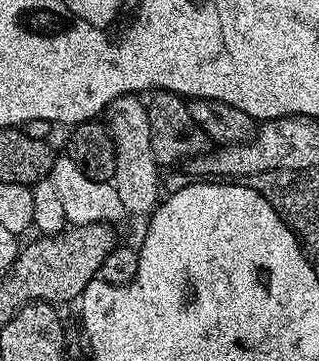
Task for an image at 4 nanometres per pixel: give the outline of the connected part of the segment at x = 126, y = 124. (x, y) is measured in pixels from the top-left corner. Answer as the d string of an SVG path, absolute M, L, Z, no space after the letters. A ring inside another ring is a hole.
M138 95L118 97L107 106L104 114L104 124L110 130L116 159L112 184L120 195L123 210L134 217L144 216L143 218L153 214L160 204L160 166L152 151L152 127L146 106L147 102Z

